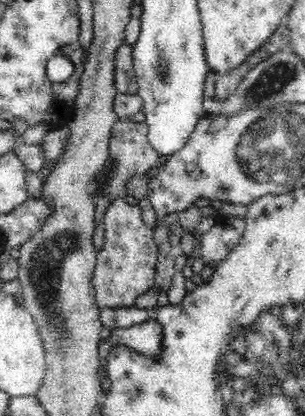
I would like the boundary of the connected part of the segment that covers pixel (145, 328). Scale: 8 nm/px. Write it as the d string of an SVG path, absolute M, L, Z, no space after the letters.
M146 320L142 324L128 328L112 327L108 340L98 342L101 358L106 358L114 345L128 346L148 358L157 359L161 355L163 328L155 320Z

